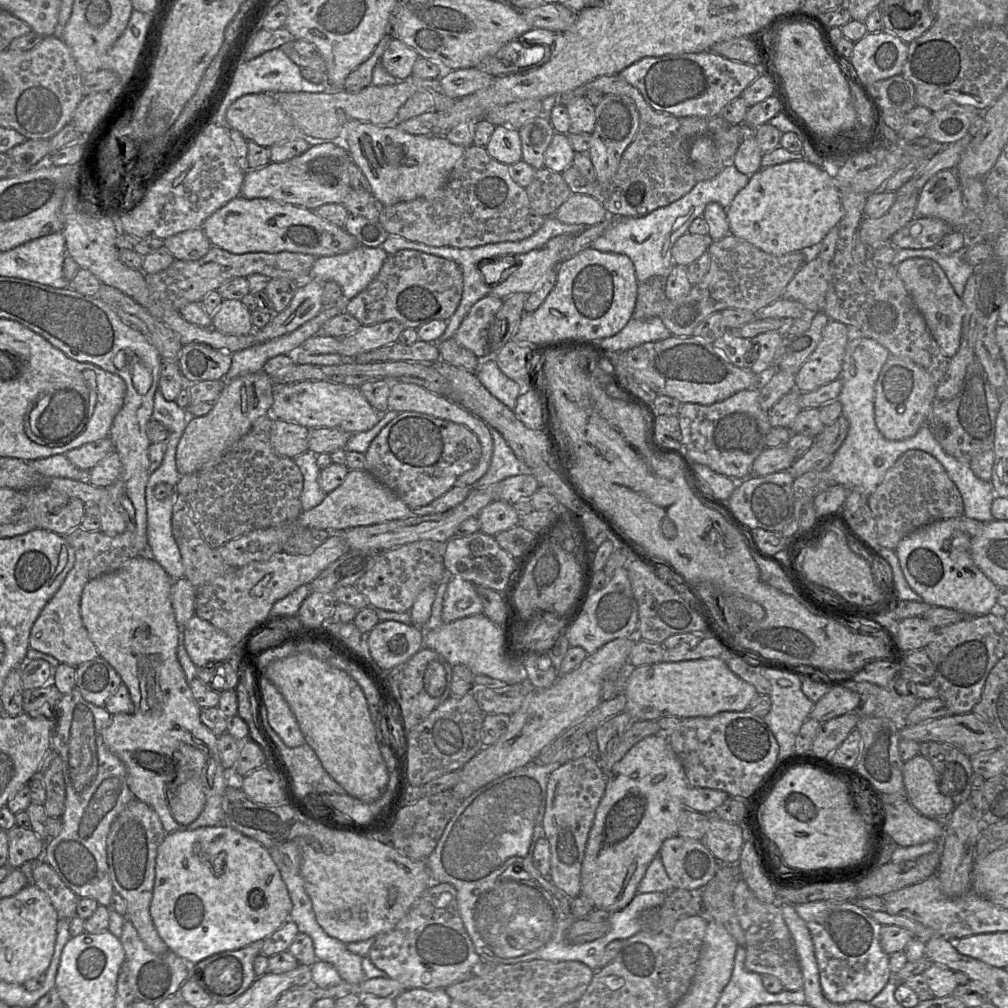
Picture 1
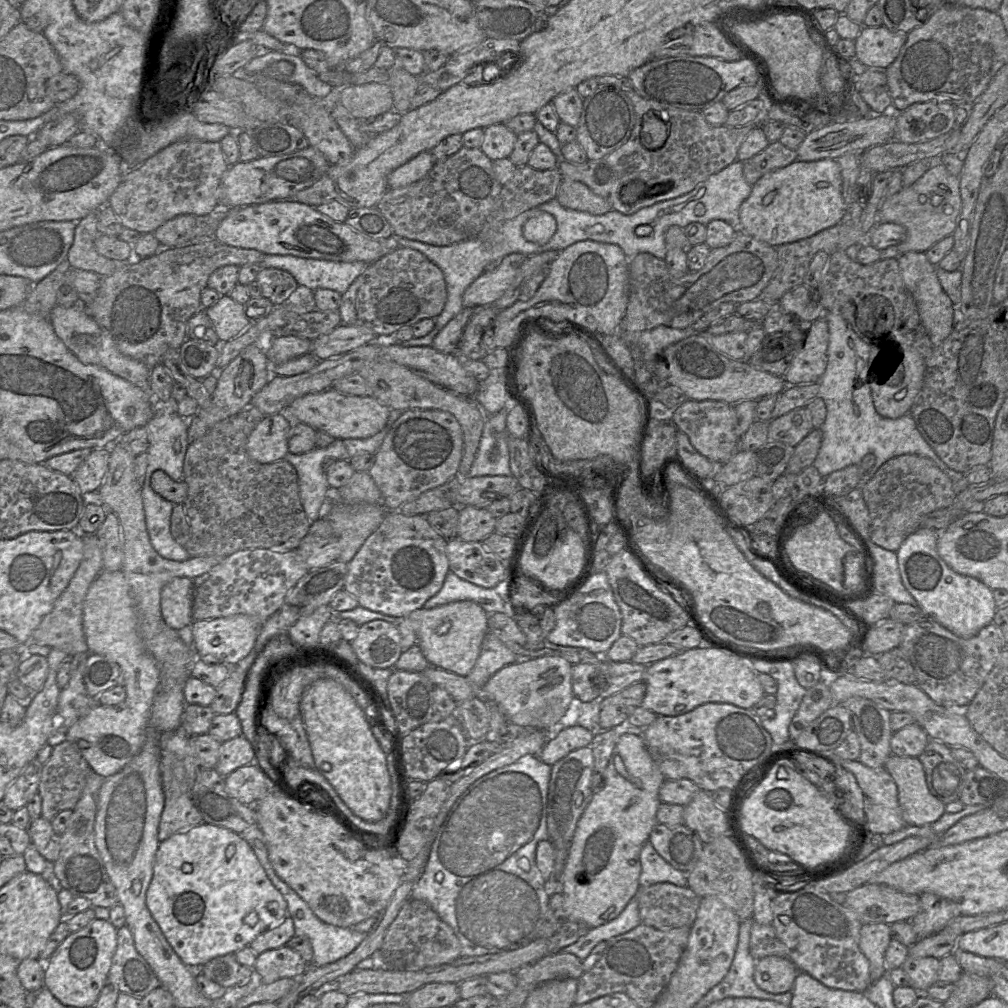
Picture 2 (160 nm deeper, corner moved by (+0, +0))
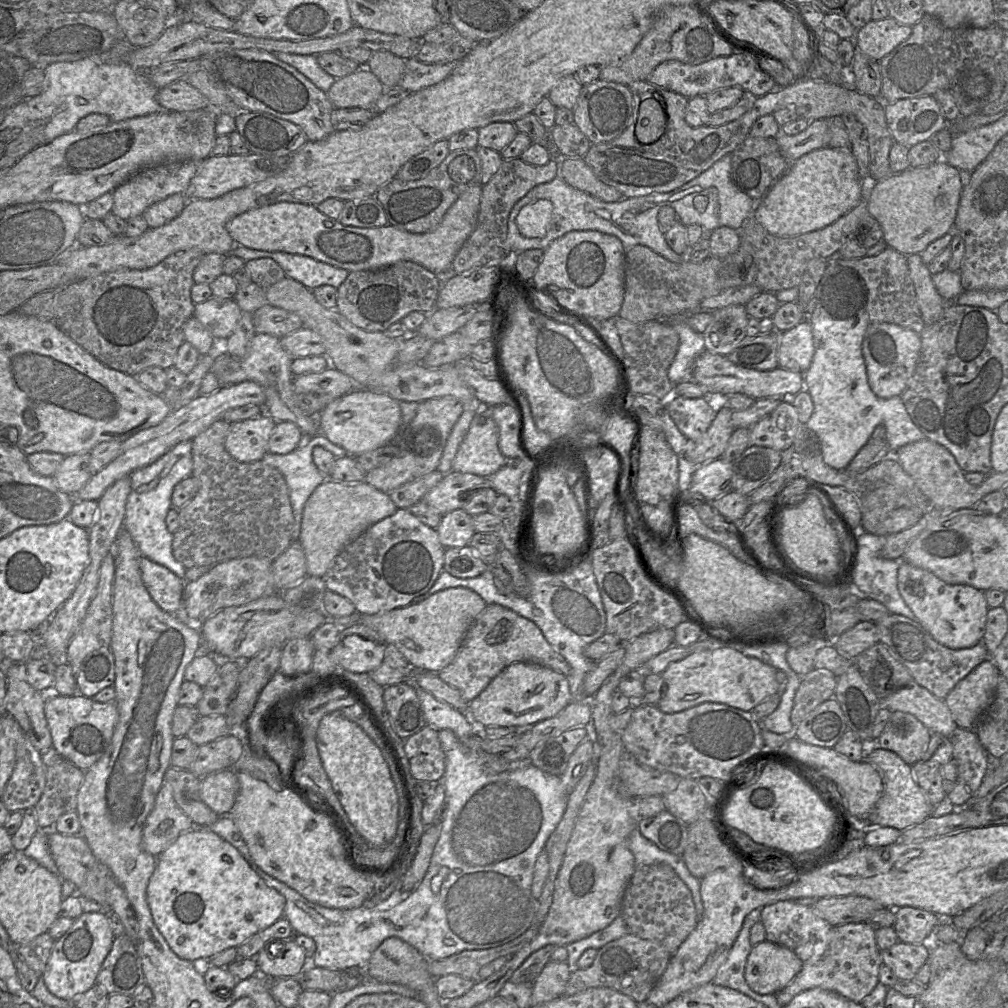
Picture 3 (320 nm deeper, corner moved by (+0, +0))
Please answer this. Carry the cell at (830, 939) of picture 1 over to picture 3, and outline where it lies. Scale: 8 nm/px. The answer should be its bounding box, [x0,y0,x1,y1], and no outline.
[760,901,832,963]

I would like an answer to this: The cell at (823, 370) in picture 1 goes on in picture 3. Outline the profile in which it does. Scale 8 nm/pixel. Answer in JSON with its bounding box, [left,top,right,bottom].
[778,319,814,373]

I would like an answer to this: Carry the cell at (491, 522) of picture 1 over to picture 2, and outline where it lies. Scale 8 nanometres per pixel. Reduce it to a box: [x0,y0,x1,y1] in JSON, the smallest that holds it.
[457,507,496,542]

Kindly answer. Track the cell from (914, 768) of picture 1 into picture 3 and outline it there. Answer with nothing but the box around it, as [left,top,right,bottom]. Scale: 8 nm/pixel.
[866,749,933,831]

